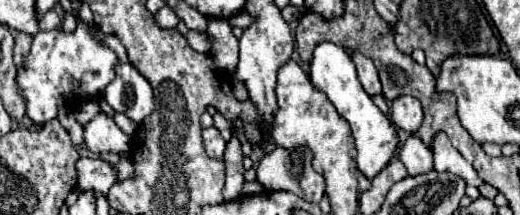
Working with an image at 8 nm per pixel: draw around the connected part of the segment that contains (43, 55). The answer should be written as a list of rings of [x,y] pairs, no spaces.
[[[82,20],[74,32],[64,32],[60,28],[48,32],[40,30],[34,36],[30,54],[16,76],[20,96],[26,102],[26,116],[34,124],[44,126],[58,118],[60,108],[70,106],[70,110],[76,110],[82,104],[104,96],[108,82],[116,76],[116,62],[116,52],[98,40],[92,26]]]

